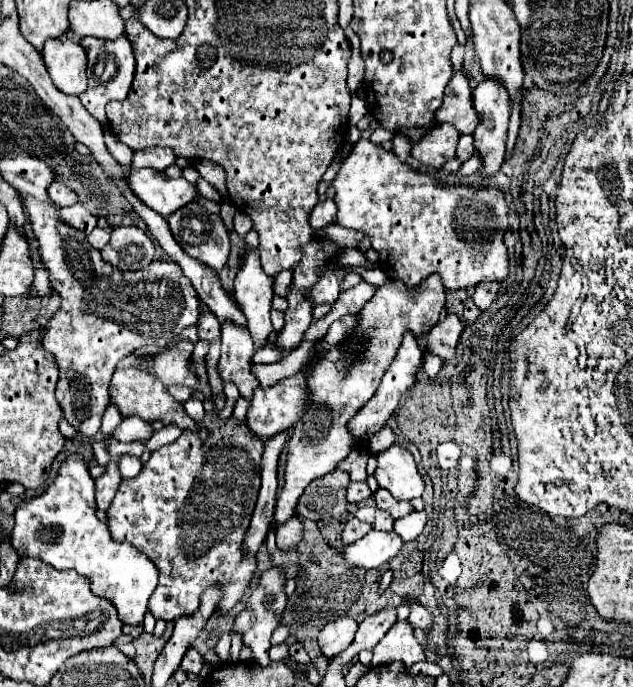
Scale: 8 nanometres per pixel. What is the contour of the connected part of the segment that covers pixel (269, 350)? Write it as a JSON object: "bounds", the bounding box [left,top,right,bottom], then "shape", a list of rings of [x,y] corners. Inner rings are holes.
{"bounds":[252,333,281,363],"shape":[[[276,333],[270,335],[270,345],[266,345],[262,351],[256,351],[256,353],[254,353],[252,363],[274,363],[281,359],[281,353],[278,353],[278,351],[274,349],[274,339],[276,339]]]}

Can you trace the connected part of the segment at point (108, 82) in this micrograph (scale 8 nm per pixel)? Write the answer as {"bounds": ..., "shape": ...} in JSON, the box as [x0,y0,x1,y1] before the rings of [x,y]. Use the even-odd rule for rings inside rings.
{"bounds":[80,35,134,123],"shape":[[[120,35],[114,41],[106,41],[106,39],[96,39],[96,37],[84,37],[80,41],[80,45],[84,47],[86,55],[88,55],[88,91],[80,95],[82,105],[100,121],[106,123],[106,113],[104,107],[110,101],[124,101],[132,79],[134,79],[134,53],[132,53],[132,45],[126,39],[126,35]]]}

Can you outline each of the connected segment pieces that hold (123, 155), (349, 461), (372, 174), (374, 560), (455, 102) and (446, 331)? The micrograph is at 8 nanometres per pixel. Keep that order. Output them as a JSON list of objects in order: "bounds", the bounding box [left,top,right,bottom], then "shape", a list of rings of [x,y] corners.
[{"bounds":[104,131,132,165],"shape":[[[106,131],[104,137],[106,137],[106,147],[110,147],[110,153],[112,153],[122,165],[128,165],[128,163],[130,163],[130,157],[132,157],[132,151],[130,151],[124,143],[118,143],[118,139],[114,139],[114,135],[110,135],[110,131]]]},{"bounds":[342,449,368,481],"shape":[[[354,449],[344,461],[342,461],[342,469],[348,471],[352,481],[366,481],[366,463],[368,463],[368,451],[366,449]]]},{"bounds":[332,139,508,289],"shape":[[[360,139],[354,149],[350,151],[350,155],[346,157],[346,161],[342,163],[336,179],[332,181],[332,187],[336,189],[336,205],[338,205],[338,225],[342,227],[348,227],[348,229],[356,229],[360,233],[364,233],[364,237],[370,239],[372,243],[372,249],[378,251],[378,257],[380,257],[380,269],[390,277],[390,279],[398,279],[402,281],[408,289],[414,289],[418,287],[420,283],[424,283],[432,273],[438,273],[440,279],[442,279],[442,285],[446,289],[468,289],[468,287],[476,287],[478,283],[484,283],[484,281],[496,281],[496,283],[504,283],[508,279],[508,249],[504,245],[504,235],[508,231],[508,205],[504,201],[504,193],[498,189],[498,187],[474,187],[474,185],[460,185],[460,187],[450,187],[450,185],[440,185],[434,175],[430,173],[420,173],[416,169],[412,169],[408,163],[402,163],[394,151],[386,151],[382,145],[376,145],[368,139]]]},{"bounds":[344,529,404,569],"shape":[[[372,529],[358,543],[348,545],[344,549],[344,553],[346,553],[346,561],[350,565],[374,569],[374,567],[380,567],[382,563],[390,561],[392,557],[396,557],[398,551],[402,549],[402,545],[404,545],[404,541],[396,531]]]},{"bounds":[436,71,478,133],"shape":[[[454,71],[444,93],[444,103],[436,111],[436,121],[452,123],[460,133],[472,133],[478,123],[478,115],[470,99],[472,99],[472,89],[466,73]]]},{"bounds":[422,315,464,361],"shape":[[[446,315],[426,333],[426,337],[422,337],[422,347],[428,353],[438,355],[442,361],[450,361],[456,355],[456,345],[462,331],[464,323],[456,315]]]}]

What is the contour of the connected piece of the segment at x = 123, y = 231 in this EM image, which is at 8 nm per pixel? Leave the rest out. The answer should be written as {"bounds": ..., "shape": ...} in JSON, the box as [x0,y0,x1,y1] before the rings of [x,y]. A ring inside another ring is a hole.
{"bounds":[102,227,154,271],"shape":[[[116,227],[108,245],[102,249],[102,259],[124,271],[142,269],[154,257],[154,243],[138,227]]]}

